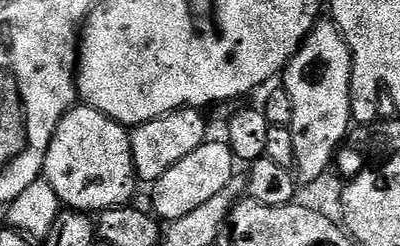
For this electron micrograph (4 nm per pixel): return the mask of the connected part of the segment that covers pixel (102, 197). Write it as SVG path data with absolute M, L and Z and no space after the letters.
M85 103L75 104L60 119L48 143L42 171L44 180L56 191L59 202L67 210L97 215L117 205L129 206L136 192L130 129L99 109Z

